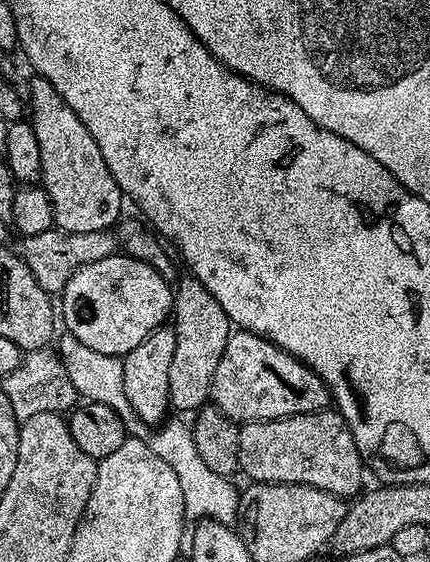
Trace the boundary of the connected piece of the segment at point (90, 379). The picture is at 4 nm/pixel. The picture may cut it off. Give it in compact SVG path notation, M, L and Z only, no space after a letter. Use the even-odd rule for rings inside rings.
M64 332L61 335L58 353L66 368L66 376L70 376L70 384L74 384L77 395L85 402L97 402L106 404L106 408L114 408L114 412L118 412L118 416L124 422L125 431L131 437L146 439L148 447L158 456L162 456L162 460L166 460L170 468L174 468L174 476L178 476L178 484L182 484L185 519L235 523L240 490L232 478L218 476L218 472L213 472L205 464L194 445L191 425L180 419L183 417L172 416L150 429L145 422L136 417L134 408L130 408L130 400L126 400L123 361L115 354L94 352L94 348L86 348L82 340L78 340L70 333Z

